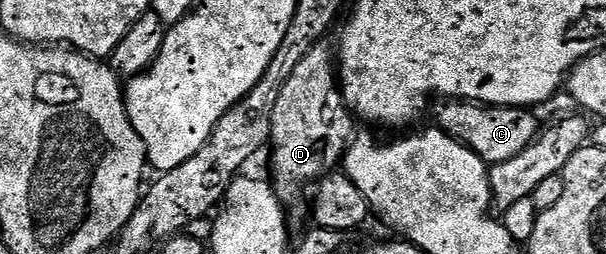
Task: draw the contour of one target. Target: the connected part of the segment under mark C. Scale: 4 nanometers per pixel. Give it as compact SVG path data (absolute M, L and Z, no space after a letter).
M443 99L438 102L435 109L434 124L442 133L448 133L457 143L469 147L488 166L505 163L505 159L514 159L521 155L533 143L541 132L541 122L536 119L531 109L518 109L517 107L501 107L500 105L481 105L478 101L460 101L458 99Z

